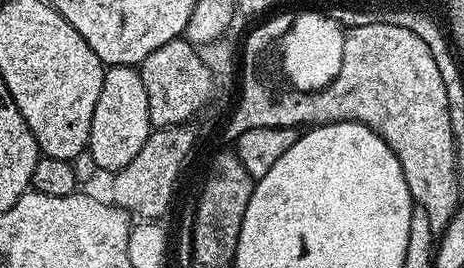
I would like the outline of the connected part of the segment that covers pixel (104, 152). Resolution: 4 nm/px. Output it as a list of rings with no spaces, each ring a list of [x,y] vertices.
[[[108,67],[102,81],[102,93],[98,93],[98,105],[94,105],[94,117],[90,121],[90,137],[87,150],[94,157],[101,172],[117,173],[138,156],[142,145],[154,130],[150,121],[150,105],[146,105],[146,89],[142,86],[142,77],[136,67]]]

